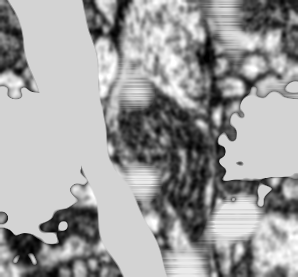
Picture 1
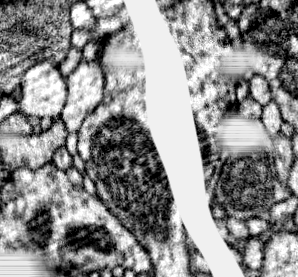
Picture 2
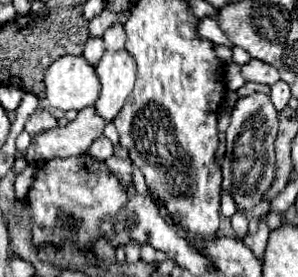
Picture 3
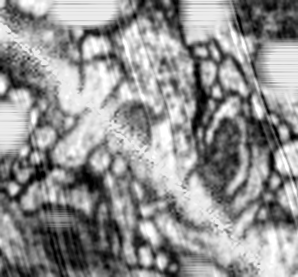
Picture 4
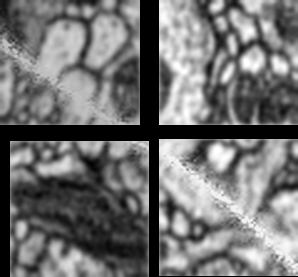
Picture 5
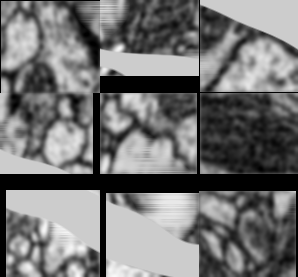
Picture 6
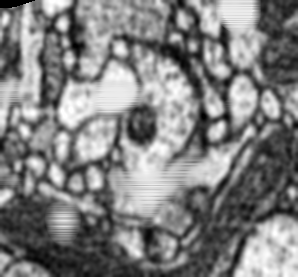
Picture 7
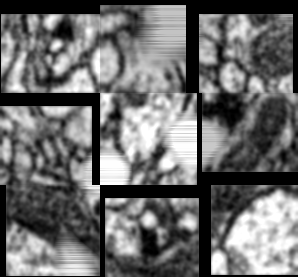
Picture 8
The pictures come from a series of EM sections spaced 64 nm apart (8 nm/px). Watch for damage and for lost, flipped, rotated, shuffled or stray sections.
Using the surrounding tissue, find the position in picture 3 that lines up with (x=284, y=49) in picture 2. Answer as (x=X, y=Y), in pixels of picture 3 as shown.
(x=287, y=40)

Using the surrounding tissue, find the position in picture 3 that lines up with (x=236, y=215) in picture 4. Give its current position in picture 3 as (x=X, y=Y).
(x=260, y=214)

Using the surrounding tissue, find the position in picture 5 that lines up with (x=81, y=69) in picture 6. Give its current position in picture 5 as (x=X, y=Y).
(x=195, y=48)

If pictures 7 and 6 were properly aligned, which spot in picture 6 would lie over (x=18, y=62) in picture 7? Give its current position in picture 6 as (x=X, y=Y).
(x=12, y=99)

